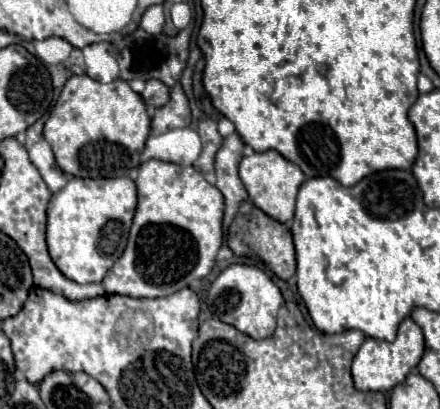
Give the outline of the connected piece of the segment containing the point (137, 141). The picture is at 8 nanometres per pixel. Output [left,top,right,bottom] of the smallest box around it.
[44,74,150,178]

